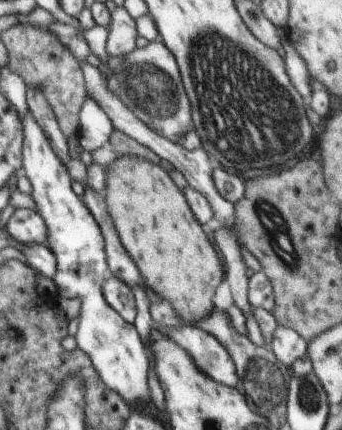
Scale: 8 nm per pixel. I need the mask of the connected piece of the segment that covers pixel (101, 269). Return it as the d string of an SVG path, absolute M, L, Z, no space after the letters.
M28 110L23 117L24 142L22 147L22 172L32 185L32 196L36 201L37 213L45 220L48 229L47 247L51 248L57 260L57 271L52 277L57 294L67 299L81 299L80 317L78 331L75 338L79 349L89 355L94 368L103 380L103 383L118 393L129 405L145 405L145 401L151 400L149 390L149 353L146 346L141 342L141 337L133 324L125 321L117 311L115 311L102 295L102 284L108 276L108 263L106 262L106 249L104 237L99 227L98 221L87 209L85 202L78 197L71 188L71 180L67 166L61 158L53 151L50 139L45 135L40 123L33 117Z

